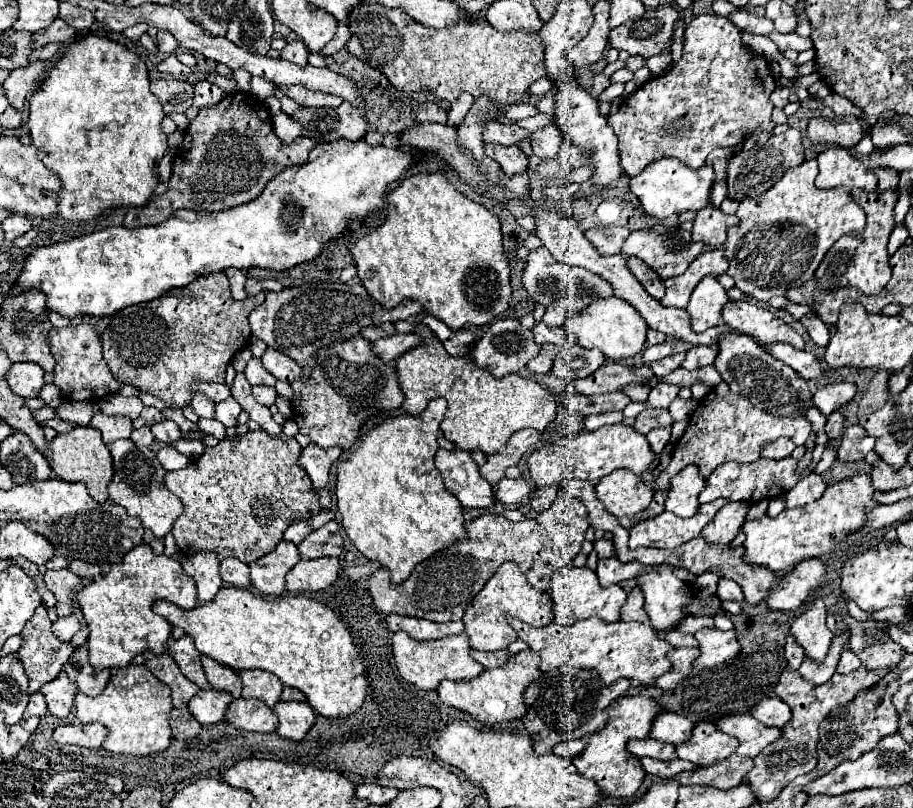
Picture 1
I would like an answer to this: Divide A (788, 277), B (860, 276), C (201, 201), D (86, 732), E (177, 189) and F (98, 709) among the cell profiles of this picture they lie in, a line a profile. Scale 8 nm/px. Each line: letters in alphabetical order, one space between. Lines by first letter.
A
B
C E
D
F

